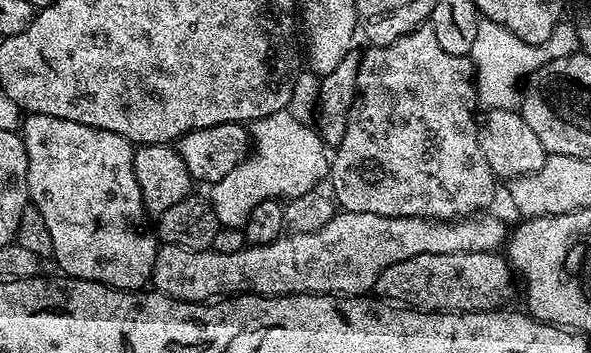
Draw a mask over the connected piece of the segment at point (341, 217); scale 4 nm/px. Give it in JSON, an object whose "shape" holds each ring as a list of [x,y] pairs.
{"shape":[[[342,210],[335,213],[324,228],[316,232],[306,232],[304,234],[287,233],[280,236],[274,242],[269,242],[266,246],[252,246],[246,244],[242,250],[235,253],[221,253],[214,249],[209,250],[189,250],[179,246],[159,245],[156,264],[150,273],[150,282],[157,293],[175,298],[181,302],[209,302],[211,300],[221,300],[227,296],[237,296],[240,294],[266,294],[269,298],[284,296],[285,294],[340,294],[343,296],[366,296],[373,291],[376,280],[384,268],[392,268],[392,264],[400,264],[400,260],[412,260],[412,256],[424,256],[425,254],[459,254],[460,252],[498,252],[503,249],[508,238],[508,226],[505,226],[494,212],[479,212],[468,218],[456,218],[452,222],[435,222],[432,218],[397,218],[396,216],[376,216],[372,212],[348,212]]]}

